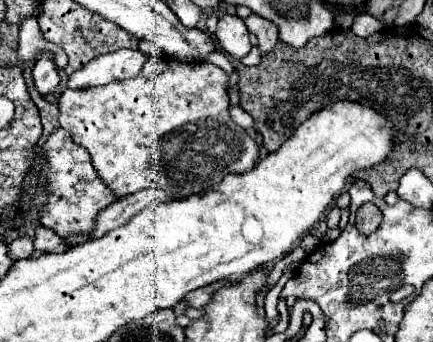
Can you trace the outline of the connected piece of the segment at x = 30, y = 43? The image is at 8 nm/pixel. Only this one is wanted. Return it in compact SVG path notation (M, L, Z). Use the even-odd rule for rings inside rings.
M34 16L26 18L22 24L20 24L20 48L18 48L18 58L20 60L34 60L38 53L45 51L54 56L54 61L58 69L64 69L68 63L68 56L64 50L47 41L42 32L40 32L40 26L38 26L38 20Z

